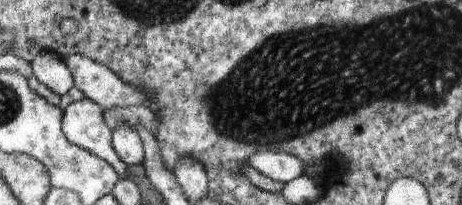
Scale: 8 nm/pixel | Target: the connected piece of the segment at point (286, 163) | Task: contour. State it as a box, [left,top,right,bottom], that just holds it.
[246,153,304,183]

